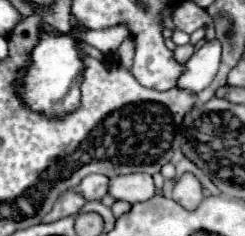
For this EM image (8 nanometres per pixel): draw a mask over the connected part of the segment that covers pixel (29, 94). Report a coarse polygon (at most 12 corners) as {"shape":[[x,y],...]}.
{"shape":[[44,33],[20,79],[22,99],[48,117],[80,103],[78,39],[116,53],[126,33]]}

